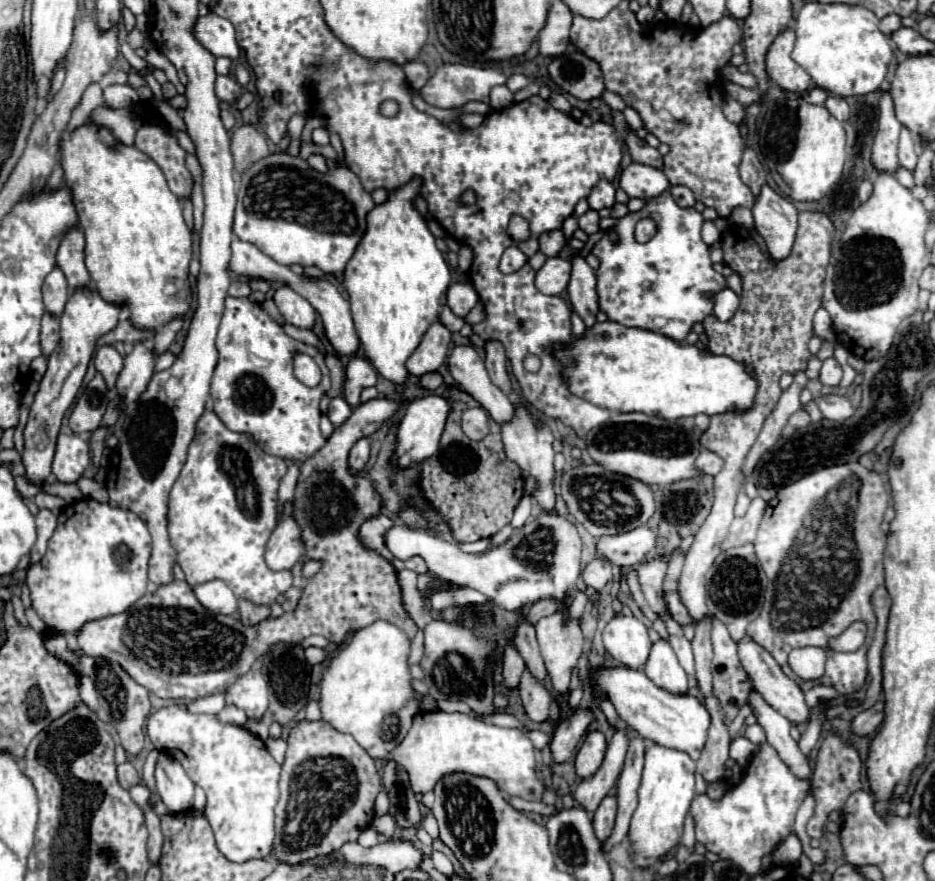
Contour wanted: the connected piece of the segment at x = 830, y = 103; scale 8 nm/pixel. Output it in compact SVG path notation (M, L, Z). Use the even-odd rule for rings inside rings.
M829 96L829 98L825 100L825 108L827 108L837 120L841 120L841 122L845 122L845 120L851 118L849 104L847 104L845 98L841 98L841 96Z

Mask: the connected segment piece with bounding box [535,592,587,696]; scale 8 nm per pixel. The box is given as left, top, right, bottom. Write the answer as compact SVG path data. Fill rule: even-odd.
M577 594L573 606L569 608L569 624L565 624L565 616L561 616L561 612L555 612L551 616L545 616L541 618L537 624L535 624L535 630L537 630L537 642L539 642L539 650L541 650L541 656L545 660L545 666L547 666L547 672L549 676L553 678L553 690L557 696L563 696L569 692L569 680L571 680L571 674L573 674L573 668L577 666L577 660L583 652L583 634L581 634L581 616L583 616L583 608L587 604L587 596L585 594Z

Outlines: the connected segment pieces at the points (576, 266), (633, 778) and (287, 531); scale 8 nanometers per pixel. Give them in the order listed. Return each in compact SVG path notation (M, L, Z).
M573 256L571 258L571 280L567 286L569 300L573 310L583 318L585 326L595 324L595 316L599 312L597 304L597 280L593 268L585 262L583 256Z
M635 736L629 744L625 766L621 770L619 782L617 782L617 818L613 834L605 840L605 852L609 852L615 844L623 842L629 832L631 816L637 808L637 788L641 784L641 772L643 772L643 756L645 756L647 740L641 736Z
M293 502L283 504L283 514L267 542L265 560L271 570L289 570L303 556L301 526L293 520Z

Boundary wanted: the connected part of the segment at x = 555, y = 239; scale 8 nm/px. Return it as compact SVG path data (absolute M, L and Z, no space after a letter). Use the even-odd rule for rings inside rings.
M551 230L551 232L543 232L539 236L539 250L545 256L557 256L559 250L565 246L565 236L561 230Z

